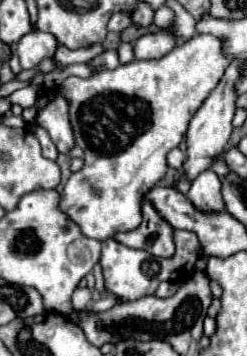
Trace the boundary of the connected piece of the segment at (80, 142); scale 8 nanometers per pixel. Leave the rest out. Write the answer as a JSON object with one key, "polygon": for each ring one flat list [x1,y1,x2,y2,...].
{"polygon":[[195,34,191,40,175,46,159,60,133,60,123,68,99,70,91,78,69,76,63,80,59,92,71,102,71,124,77,146,85,150,85,166,67,180,59,206,67,218,81,228,83,236,107,240,117,232,137,228,141,222,141,196,165,176,167,152,179,146,189,120,219,84,229,64,231,58,223,52,221,38,213,34]]}

